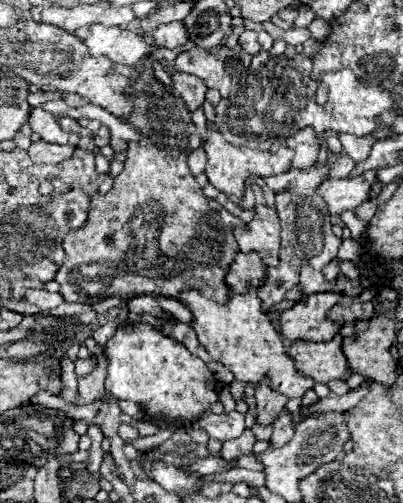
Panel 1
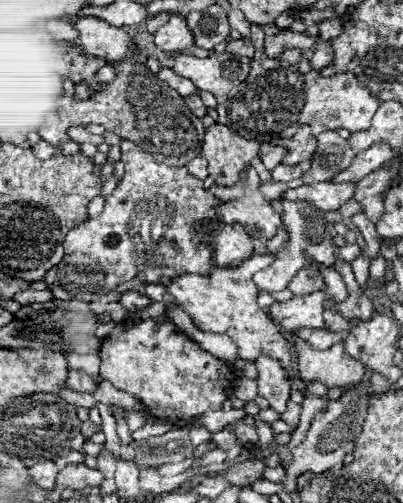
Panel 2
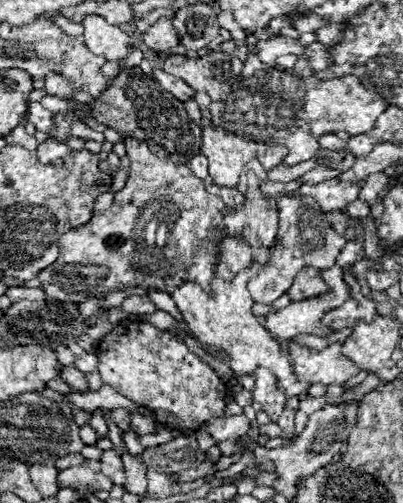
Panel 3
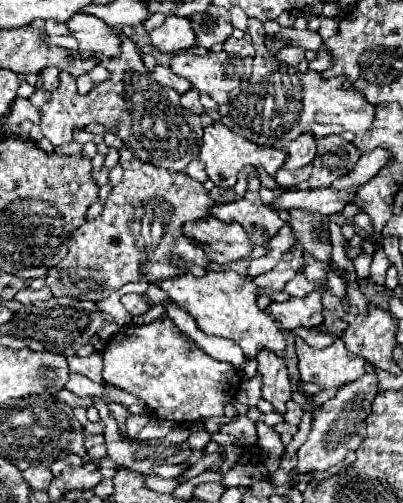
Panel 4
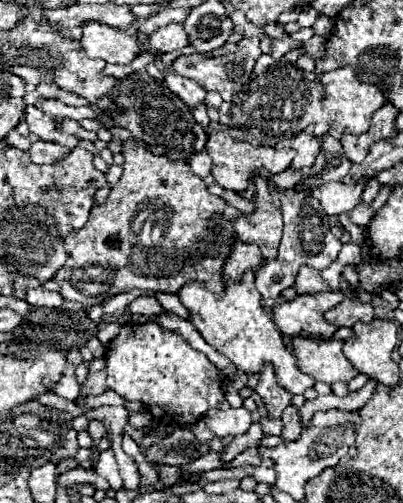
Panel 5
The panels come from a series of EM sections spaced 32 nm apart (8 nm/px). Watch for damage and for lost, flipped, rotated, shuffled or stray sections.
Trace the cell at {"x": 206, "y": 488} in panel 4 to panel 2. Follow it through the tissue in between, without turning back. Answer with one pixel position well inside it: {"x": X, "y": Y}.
{"x": 209, "y": 489}

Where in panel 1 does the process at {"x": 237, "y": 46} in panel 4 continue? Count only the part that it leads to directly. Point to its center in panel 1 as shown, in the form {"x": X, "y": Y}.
{"x": 250, "y": 42}

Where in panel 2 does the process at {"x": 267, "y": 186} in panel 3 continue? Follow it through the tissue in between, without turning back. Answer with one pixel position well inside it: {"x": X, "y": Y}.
{"x": 272, "y": 191}

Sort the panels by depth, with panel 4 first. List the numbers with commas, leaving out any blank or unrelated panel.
4, 2, 3, 5, 1

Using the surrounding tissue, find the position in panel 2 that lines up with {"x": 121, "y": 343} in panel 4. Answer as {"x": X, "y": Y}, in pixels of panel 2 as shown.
{"x": 118, "y": 339}

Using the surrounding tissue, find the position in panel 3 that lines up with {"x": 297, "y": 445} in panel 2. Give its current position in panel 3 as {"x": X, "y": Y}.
{"x": 294, "y": 446}

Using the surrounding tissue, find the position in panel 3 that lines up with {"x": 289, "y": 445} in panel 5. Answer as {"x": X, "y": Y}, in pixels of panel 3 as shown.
{"x": 283, "y": 447}

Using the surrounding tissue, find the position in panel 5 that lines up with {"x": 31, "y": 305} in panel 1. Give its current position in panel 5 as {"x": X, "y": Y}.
{"x": 33, "y": 305}

